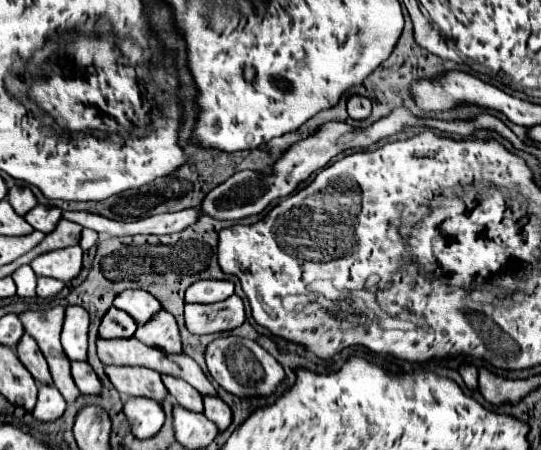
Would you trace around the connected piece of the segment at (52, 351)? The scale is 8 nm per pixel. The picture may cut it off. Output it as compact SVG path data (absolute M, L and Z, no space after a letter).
M54 306L48 310L24 310L20 312L20 320L24 324L24 330L38 342L54 386L60 390L64 400L72 404L80 390L76 388L72 376L70 376L70 360L66 358L62 346L60 346L60 332L62 332L62 320L64 320L64 308Z

